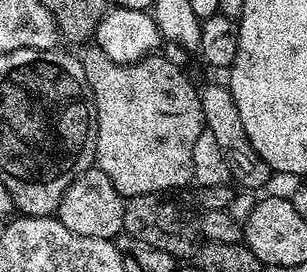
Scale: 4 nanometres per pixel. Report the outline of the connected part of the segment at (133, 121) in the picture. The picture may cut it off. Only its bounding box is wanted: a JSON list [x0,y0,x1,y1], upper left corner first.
[78,43,206,199]

